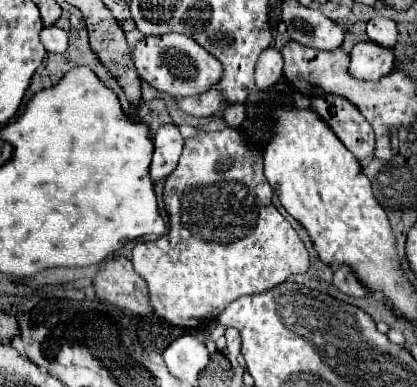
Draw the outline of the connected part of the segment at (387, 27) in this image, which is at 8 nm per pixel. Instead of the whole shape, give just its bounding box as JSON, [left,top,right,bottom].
[366,17,396,49]

